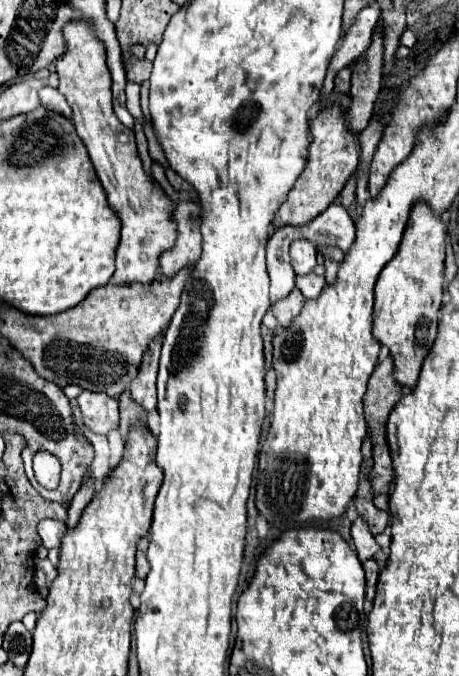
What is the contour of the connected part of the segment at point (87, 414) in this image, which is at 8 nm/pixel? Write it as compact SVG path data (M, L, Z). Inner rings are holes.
M83 391L77 397L79 411L83 417L83 425L97 435L107 435L109 431L119 427L119 403L113 397L105 397L105 393L89 393Z

